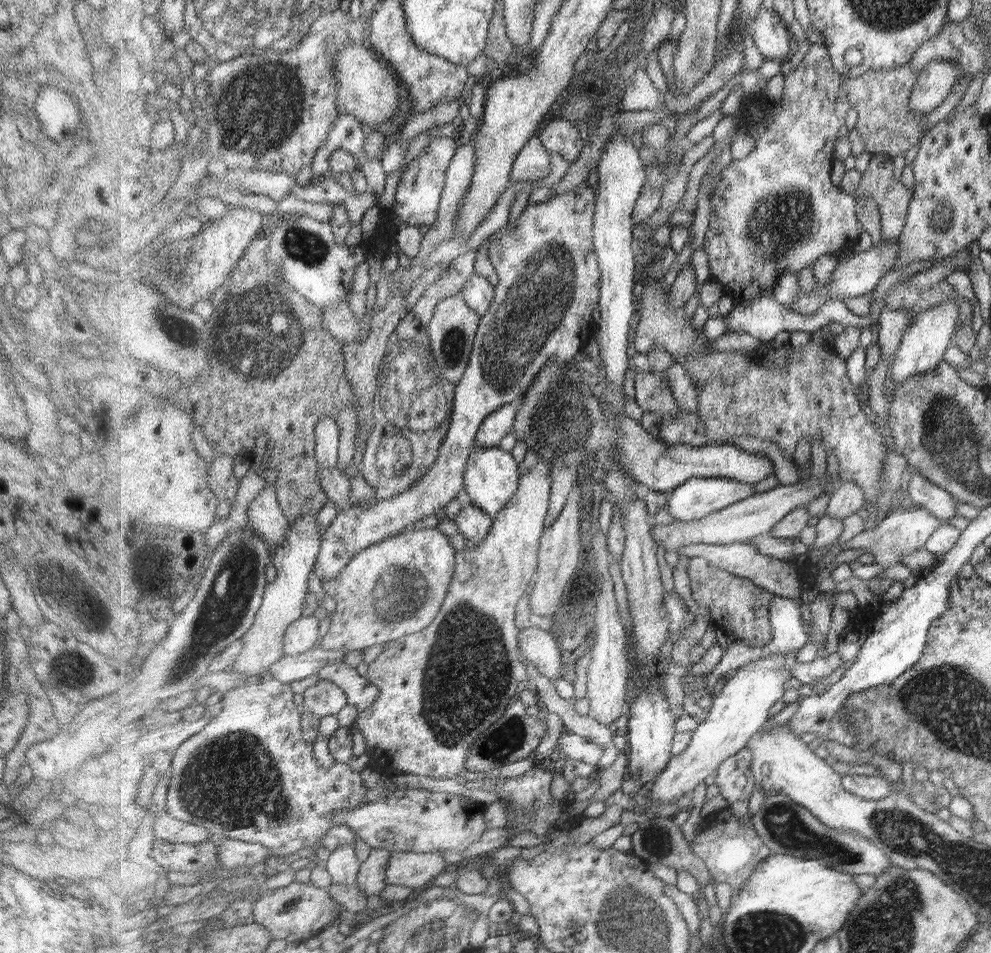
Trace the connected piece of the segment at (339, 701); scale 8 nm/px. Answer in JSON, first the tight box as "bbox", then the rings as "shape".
{"bbox":[302,680,348,721],"shape":[[[319,680],[312,686],[309,686],[302,694],[303,710],[312,713],[317,721],[325,716],[339,714],[348,703],[347,693],[341,686],[337,686],[337,684],[330,680]]]}

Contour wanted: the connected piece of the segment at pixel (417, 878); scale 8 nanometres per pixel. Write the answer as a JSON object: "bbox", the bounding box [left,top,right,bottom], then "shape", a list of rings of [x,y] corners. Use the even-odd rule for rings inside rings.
{"bbox":[385,852,455,892],"shape":[[[393,852],[385,876],[389,885],[409,887],[418,892],[429,887],[438,874],[445,873],[455,862],[445,858],[444,853]]]}

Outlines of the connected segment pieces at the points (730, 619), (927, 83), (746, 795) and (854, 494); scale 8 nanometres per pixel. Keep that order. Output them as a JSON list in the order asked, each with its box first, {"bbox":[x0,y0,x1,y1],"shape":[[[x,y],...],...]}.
[{"bbox":[688,557,774,650],"shape":[[[700,557],[690,559],[688,566],[692,599],[700,607],[709,609],[715,627],[730,630],[737,640],[754,650],[767,646],[773,640],[774,626],[769,620],[769,606],[774,594],[757,586],[752,580],[717,568]]]},{"bbox":[910,62,961,113],"shape":[[[935,62],[925,67],[913,87],[910,109],[916,113],[933,112],[951,94],[953,86],[959,82],[961,66],[957,62]]]},{"bbox":[714,748,756,819],"shape":[[[749,748],[739,752],[739,755],[728,758],[718,769],[714,784],[719,787],[720,795],[733,811],[735,819],[749,819],[751,808],[749,799],[755,790],[756,780],[751,770],[753,754]]]},{"bbox":[826,482,866,521],"shape":[[[857,482],[840,483],[832,494],[826,515],[839,521],[857,514],[866,504],[865,491]]]}]

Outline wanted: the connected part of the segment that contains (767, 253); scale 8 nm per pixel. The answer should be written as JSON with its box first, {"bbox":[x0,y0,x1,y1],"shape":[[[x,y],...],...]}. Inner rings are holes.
{"bbox":[704,42,914,310],"shape":[[[818,42],[818,44],[811,45],[804,59],[790,74],[788,85],[784,90],[784,97],[780,101],[772,102],[766,97],[755,101],[746,97],[744,104],[739,110],[743,113],[742,122],[744,122],[744,129],[756,140],[755,148],[751,151],[753,158],[743,160],[743,170],[741,170],[741,174],[745,174],[745,178],[743,178],[743,176],[739,178],[739,170],[733,169],[735,176],[733,176],[733,180],[729,180],[731,186],[725,186],[723,182],[719,182],[719,186],[717,186],[717,190],[715,190],[715,194],[713,194],[712,224],[709,225],[707,229],[707,237],[704,241],[706,248],[705,252],[707,252],[707,256],[709,256],[711,275],[719,281],[723,293],[728,294],[735,299],[734,310],[739,306],[749,306],[751,303],[771,297],[773,287],[777,285],[777,281],[779,281],[783,275],[787,275],[788,273],[799,274],[805,268],[812,268],[815,262],[817,262],[823,254],[837,256],[839,250],[841,250],[843,244],[845,244],[845,236],[847,236],[847,238],[858,238],[858,236],[861,236],[861,233],[864,231],[861,230],[861,225],[859,225],[859,220],[857,220],[857,210],[855,210],[855,206],[857,206],[858,198],[862,198],[860,199],[861,203],[861,200],[864,198],[862,196],[872,196],[879,204],[882,239],[885,239],[886,241],[897,241],[902,235],[903,229],[906,225],[906,218],[910,211],[910,204],[914,197],[914,189],[907,188],[905,184],[902,184],[901,181],[895,180],[893,177],[893,156],[883,154],[870,155],[868,164],[863,173],[861,173],[861,182],[859,182],[859,188],[856,194],[847,194],[842,187],[835,186],[835,184],[831,182],[831,162],[833,162],[833,155],[836,150],[835,142],[837,142],[837,138],[839,138],[839,130],[845,126],[845,120],[847,120],[849,110],[853,109],[848,92],[845,90],[847,79],[849,79],[849,76],[844,76],[840,72],[837,72],[837,69],[831,61],[829,49],[826,47],[825,43],[820,44],[820,42]],[[747,174],[753,174],[753,176],[757,174],[757,178],[753,178],[753,182],[747,182]]]}

